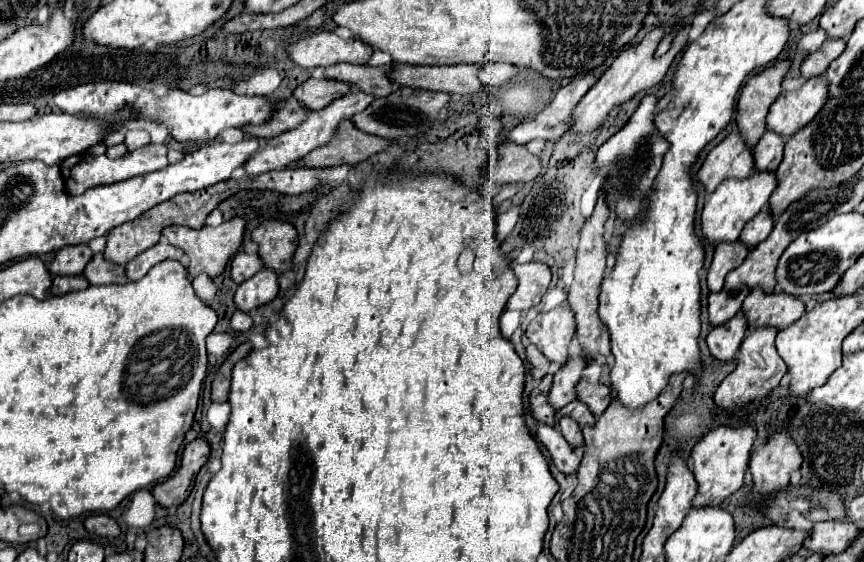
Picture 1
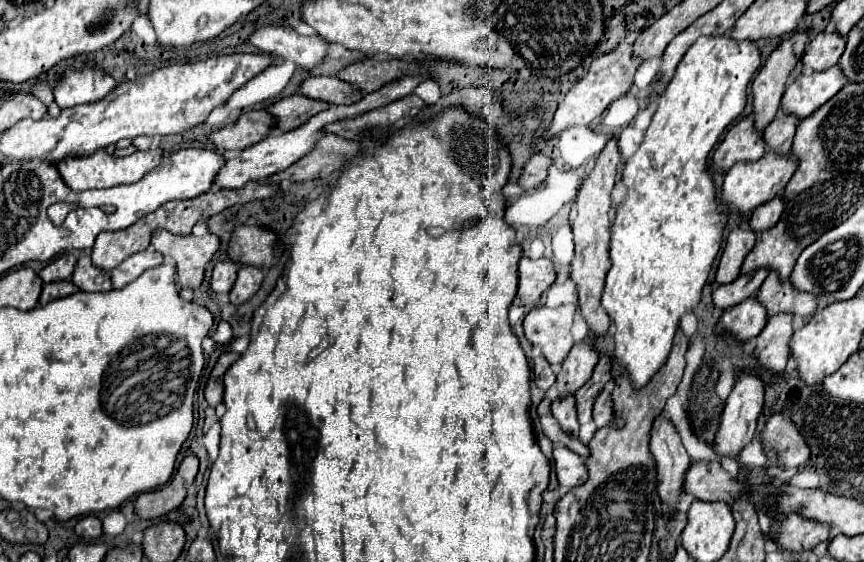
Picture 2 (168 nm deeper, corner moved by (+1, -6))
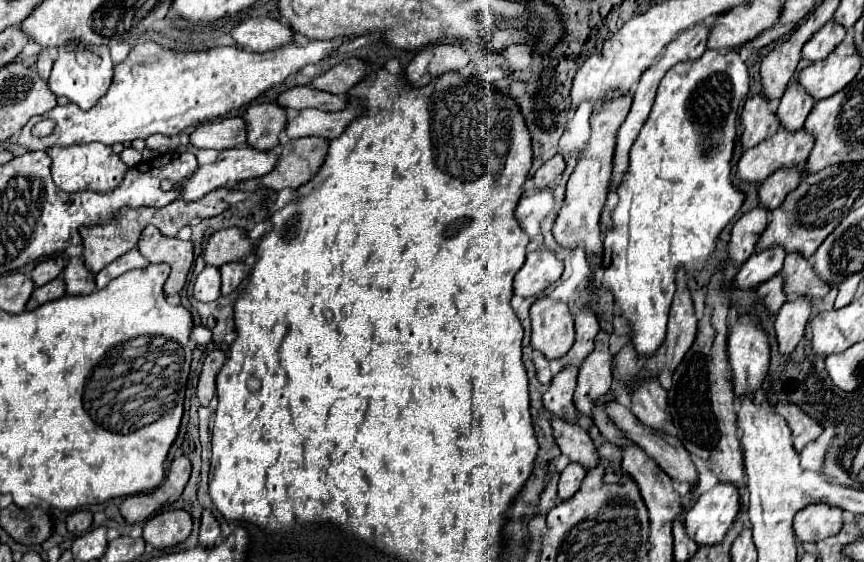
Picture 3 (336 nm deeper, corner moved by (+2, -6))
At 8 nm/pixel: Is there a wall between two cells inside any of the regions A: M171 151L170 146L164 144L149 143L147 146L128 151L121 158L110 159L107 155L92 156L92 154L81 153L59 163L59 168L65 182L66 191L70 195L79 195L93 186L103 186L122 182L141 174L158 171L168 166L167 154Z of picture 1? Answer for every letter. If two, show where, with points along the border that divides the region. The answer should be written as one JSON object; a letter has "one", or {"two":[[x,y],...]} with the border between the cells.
{"A":"one"}

